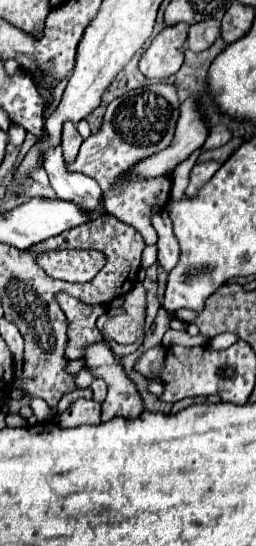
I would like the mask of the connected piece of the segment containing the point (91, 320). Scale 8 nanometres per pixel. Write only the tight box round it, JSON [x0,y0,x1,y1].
[56,292,106,360]

